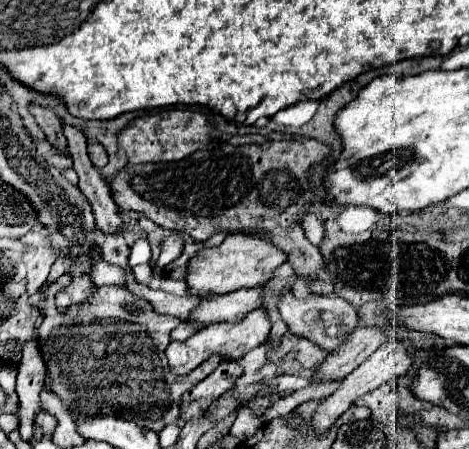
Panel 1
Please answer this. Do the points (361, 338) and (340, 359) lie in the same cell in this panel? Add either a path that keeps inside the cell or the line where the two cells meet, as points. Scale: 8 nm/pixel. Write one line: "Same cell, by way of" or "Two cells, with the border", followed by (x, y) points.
Same cell, by way of (353, 350)

